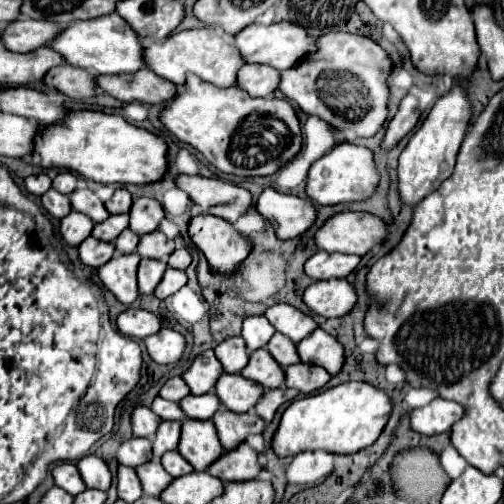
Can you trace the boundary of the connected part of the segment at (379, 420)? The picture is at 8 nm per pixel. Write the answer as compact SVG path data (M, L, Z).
M345 382L315 396L295 400L281 418L273 436L277 456L295 456L305 450L329 450L333 454L353 454L371 446L383 432L393 410L385 390L369 382Z

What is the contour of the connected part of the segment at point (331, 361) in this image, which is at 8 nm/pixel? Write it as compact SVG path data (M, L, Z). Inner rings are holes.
M317 328L313 334L309 334L305 340L301 340L297 344L301 362L307 364L315 364L325 368L331 376L339 374L345 362L345 348L343 344L333 338L331 334L327 334L325 330Z

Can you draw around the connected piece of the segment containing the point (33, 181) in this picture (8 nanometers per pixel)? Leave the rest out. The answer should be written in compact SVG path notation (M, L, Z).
M37 174L37 176L29 176L25 178L25 188L31 192L31 194L45 194L49 188L51 188L51 178L47 174Z

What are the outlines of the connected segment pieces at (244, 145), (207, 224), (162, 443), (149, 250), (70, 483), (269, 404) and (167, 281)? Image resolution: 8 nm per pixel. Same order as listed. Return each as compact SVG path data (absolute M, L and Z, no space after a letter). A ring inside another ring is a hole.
M195 74L187 78L187 92L177 94L161 112L161 122L181 142L197 148L209 164L235 176L271 176L301 150L301 128L293 106L283 98L251 98L243 88L217 88ZM249 118L249 140L245 120Z
M219 216L191 218L189 236L205 254L209 266L223 276L231 276L251 252L251 242Z
M161 422L155 438L153 438L153 458L159 460L165 452L177 450L181 438L183 422Z
M155 230L151 234L141 236L137 254L141 258L153 258L153 260L165 260L169 258L169 254L173 254L175 250L175 242L169 240L161 230Z
M59 464L53 468L53 478L55 484L63 490L67 490L69 494L77 496L81 494L87 486L81 482L81 474L77 474L77 466L75 464Z
M277 388L277 390L267 390L265 396L261 398L261 402L255 406L255 412L265 420L271 422L275 418L275 412L279 410L279 406L285 402L285 388Z
M169 268L161 280L161 284L157 286L155 290L155 296L165 300L169 296L173 296L177 290L181 290L183 286L187 284L187 274L181 272L181 270L175 270L175 268Z

